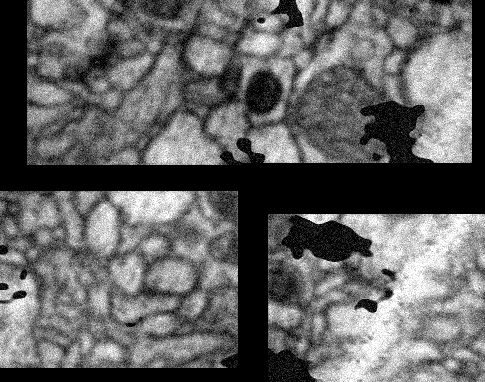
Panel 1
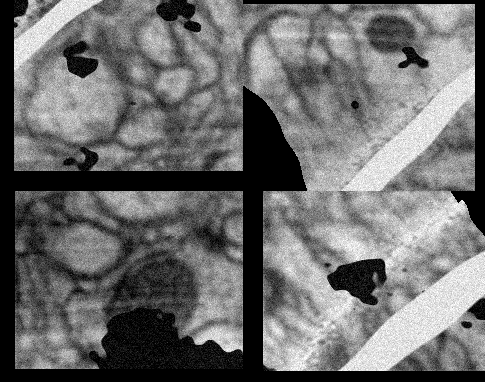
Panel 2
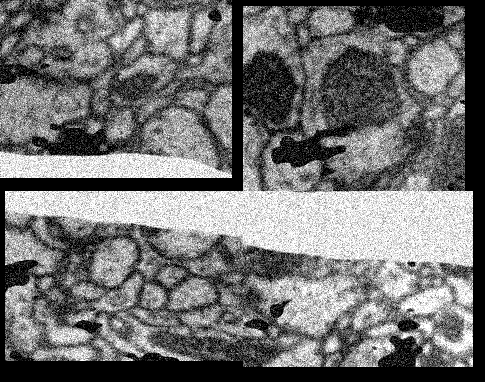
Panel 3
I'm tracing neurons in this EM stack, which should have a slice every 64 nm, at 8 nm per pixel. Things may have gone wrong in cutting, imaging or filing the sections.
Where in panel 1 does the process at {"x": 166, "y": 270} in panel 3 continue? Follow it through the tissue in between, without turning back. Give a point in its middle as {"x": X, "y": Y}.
{"x": 154, "y": 247}

